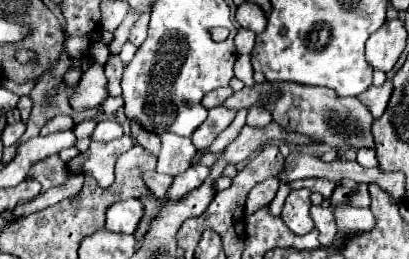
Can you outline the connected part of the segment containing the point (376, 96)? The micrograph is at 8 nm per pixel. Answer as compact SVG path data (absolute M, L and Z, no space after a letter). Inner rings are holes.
M386 80L382 86L370 86L358 98L368 106L368 110L372 112L372 116L378 118L386 110L386 104L390 100L390 92L392 92L392 82Z

